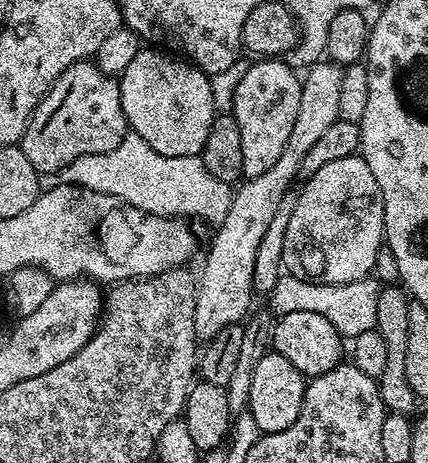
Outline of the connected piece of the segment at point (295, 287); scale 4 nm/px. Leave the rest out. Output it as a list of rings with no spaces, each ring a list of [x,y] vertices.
[[[283,277],[280,278],[277,290],[270,296],[269,307],[272,312],[279,315],[321,313],[321,317],[329,317],[329,321],[333,321],[340,335],[350,337],[357,333],[375,330],[380,286],[379,280],[374,277],[348,283],[310,283],[307,279]]]

